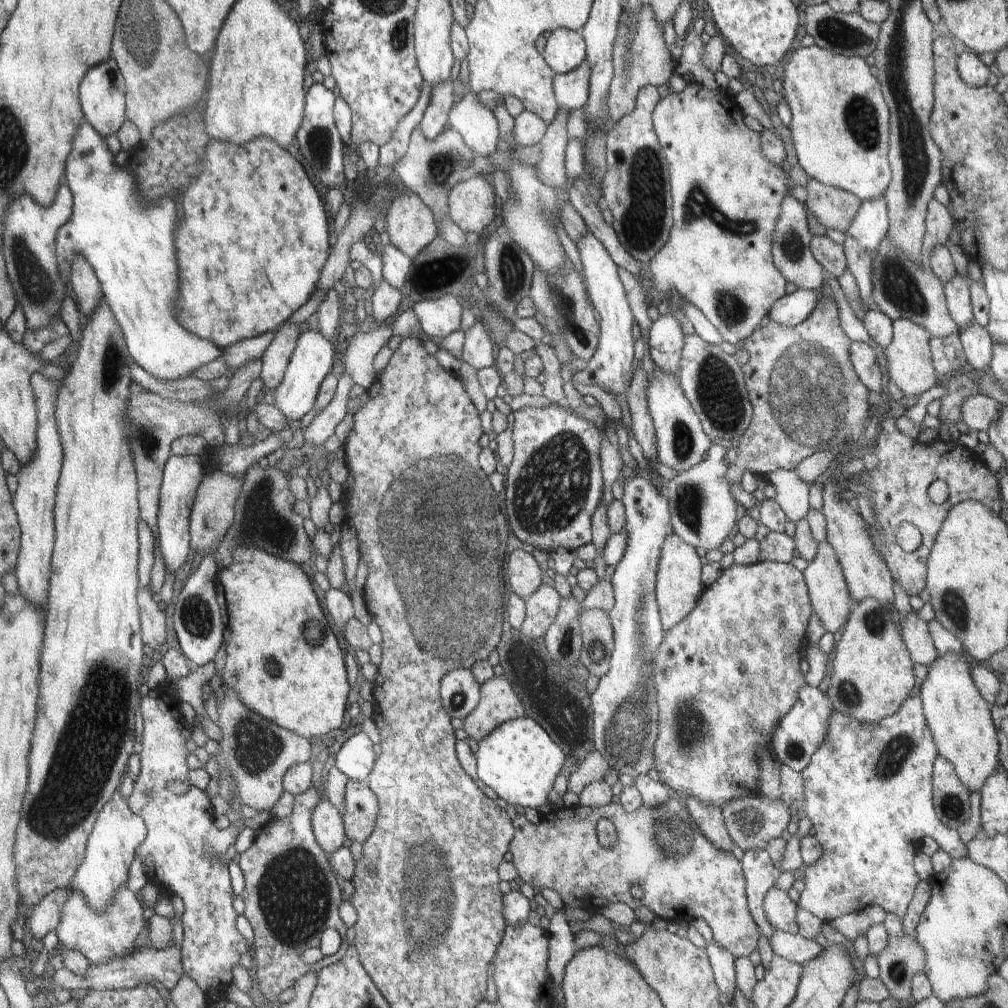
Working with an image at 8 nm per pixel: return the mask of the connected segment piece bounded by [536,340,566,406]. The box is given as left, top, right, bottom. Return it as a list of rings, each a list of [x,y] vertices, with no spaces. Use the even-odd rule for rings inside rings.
[[[537,341],[536,354],[542,358],[544,362],[544,372],[542,372],[541,385],[543,395],[550,400],[551,403],[566,404],[564,400],[565,392],[563,391],[563,382],[560,377],[560,360],[556,356],[554,349],[543,342]]]

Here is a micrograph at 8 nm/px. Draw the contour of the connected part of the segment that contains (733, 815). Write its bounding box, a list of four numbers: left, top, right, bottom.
[722,795,790,850]

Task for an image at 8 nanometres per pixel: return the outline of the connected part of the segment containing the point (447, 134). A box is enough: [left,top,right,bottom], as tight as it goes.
[393,126,474,225]

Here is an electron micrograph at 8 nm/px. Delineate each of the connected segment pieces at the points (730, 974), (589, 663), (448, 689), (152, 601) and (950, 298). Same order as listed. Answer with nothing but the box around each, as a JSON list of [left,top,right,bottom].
[[705,940,737,998],[580,610,614,678],[440,668,480,719],[137,589,166,648],[943,274,974,332]]

